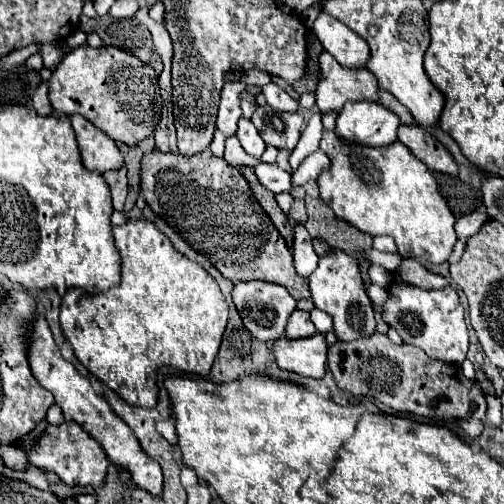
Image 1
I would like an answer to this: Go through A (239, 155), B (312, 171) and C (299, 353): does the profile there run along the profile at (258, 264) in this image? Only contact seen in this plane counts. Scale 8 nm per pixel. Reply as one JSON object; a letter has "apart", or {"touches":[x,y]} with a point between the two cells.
{"A":{"touches":[229,164]},"B":"apart","C":"apart"}

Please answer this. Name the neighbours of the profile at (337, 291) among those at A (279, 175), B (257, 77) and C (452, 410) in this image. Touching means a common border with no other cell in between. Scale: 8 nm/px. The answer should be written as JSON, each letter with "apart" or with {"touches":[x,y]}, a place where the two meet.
{"A":"apart","B":"apart","C":{"touches":[356,339]}}

